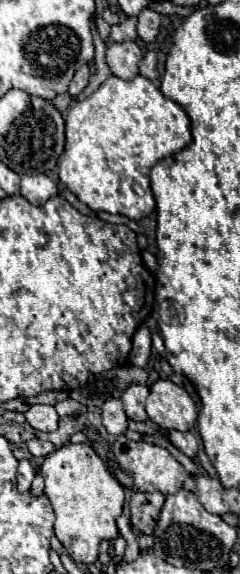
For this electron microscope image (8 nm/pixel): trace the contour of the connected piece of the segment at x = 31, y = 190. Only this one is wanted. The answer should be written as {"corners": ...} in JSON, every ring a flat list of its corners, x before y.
{"corners":[[35,174,35,176,21,176,21,196,27,198,31,204,41,206,51,196,57,196,57,184,47,174]]}

